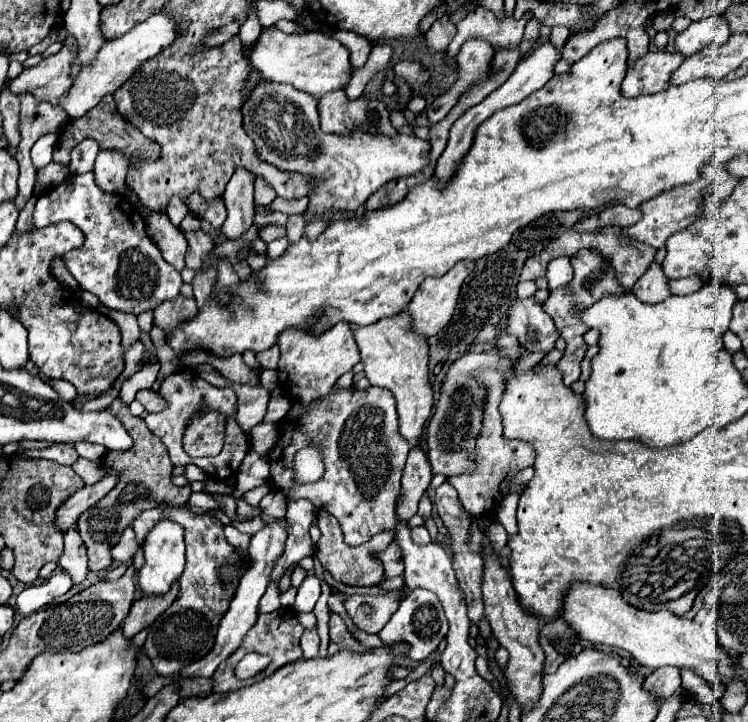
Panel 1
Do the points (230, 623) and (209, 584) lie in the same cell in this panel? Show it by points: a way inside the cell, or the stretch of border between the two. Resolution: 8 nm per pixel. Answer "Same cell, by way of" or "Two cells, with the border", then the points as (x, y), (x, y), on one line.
Two cells, with the border (183, 666), (199, 661), (213, 649), (218, 623), (228, 610), (230, 601), (234, 597), (239, 585), (238, 581)

